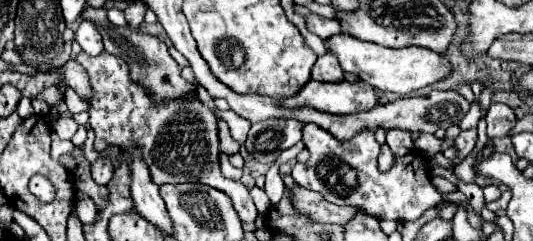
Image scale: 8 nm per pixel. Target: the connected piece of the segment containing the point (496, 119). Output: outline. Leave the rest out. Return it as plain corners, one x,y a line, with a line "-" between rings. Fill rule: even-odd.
492,102
486,114
486,122
488,122
488,136
508,136
508,132
512,130
512,126
516,124
516,114
510,106
502,104
502,102

